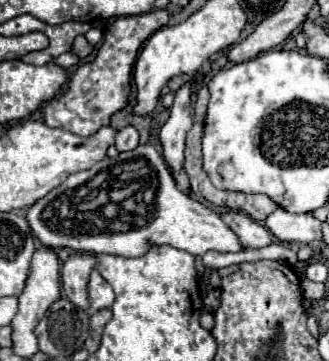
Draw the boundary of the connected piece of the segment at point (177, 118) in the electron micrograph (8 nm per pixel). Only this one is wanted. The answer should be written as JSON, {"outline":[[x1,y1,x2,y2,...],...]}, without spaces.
{"outline":[[184,84,174,98,174,104,170,108,168,122,160,128,160,144,162,144,162,156,168,164,178,190,184,194,190,194,190,182,184,172,184,138,186,132,192,128,192,102,190,102,190,84]]}

